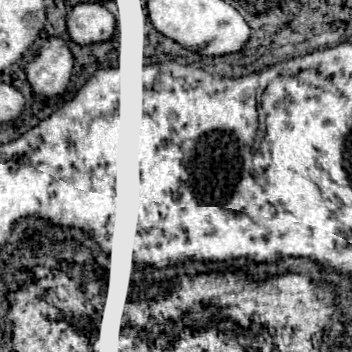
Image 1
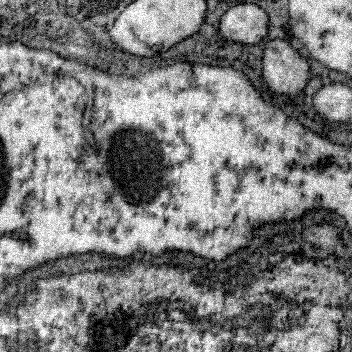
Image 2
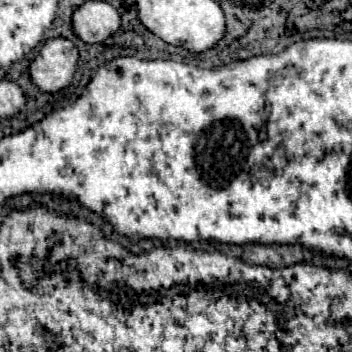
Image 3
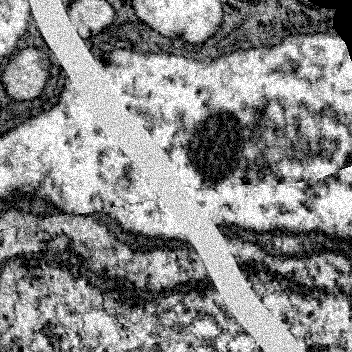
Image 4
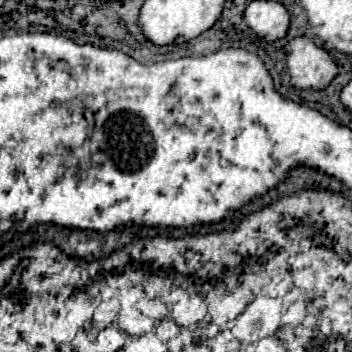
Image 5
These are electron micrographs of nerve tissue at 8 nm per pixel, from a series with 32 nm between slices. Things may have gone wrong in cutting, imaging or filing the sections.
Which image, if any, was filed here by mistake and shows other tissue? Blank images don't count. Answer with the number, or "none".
none

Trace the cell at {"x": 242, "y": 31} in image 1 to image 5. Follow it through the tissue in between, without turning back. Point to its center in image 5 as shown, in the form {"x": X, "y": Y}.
{"x": 189, "y": 5}

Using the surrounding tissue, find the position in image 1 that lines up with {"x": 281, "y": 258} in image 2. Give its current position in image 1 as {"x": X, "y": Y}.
{"x": 71, "y": 260}

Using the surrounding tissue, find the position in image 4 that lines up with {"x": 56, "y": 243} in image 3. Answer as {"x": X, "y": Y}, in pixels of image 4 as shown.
{"x": 62, "y": 245}

